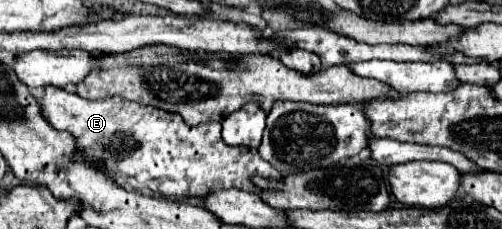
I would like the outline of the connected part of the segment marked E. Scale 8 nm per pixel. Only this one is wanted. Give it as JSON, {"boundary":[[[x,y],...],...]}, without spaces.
{"boundary":[[[46,86],[44,96],[40,100],[42,116],[54,126],[56,130],[66,130],[76,140],[76,150],[88,160],[90,164],[96,164],[100,168],[100,162],[104,164],[104,170],[108,170],[110,178],[122,186],[122,188],[136,188],[136,190],[152,190],[160,194],[174,194],[180,198],[202,198],[212,190],[246,190],[246,192],[258,192],[254,184],[250,184],[250,176],[260,174],[266,178],[280,176],[266,160],[258,156],[258,170],[252,164],[252,150],[242,146],[226,146],[222,140],[221,124],[219,122],[206,122],[198,126],[188,126],[178,114],[162,112],[158,108],[150,108],[138,102],[124,100],[122,96],[110,96],[100,100],[82,100],[76,94],[70,94],[64,88]]]}

